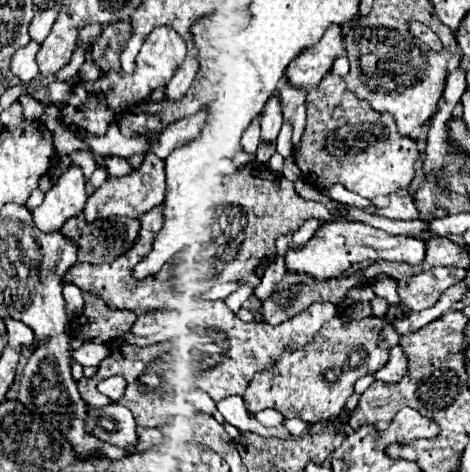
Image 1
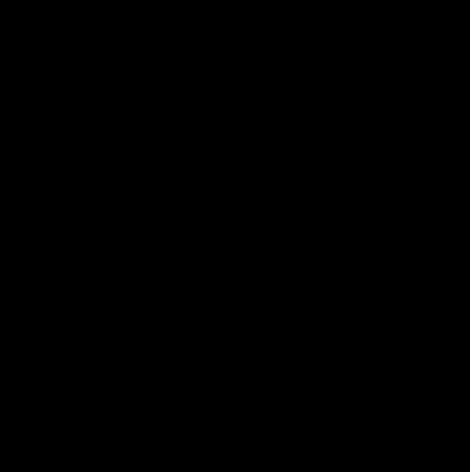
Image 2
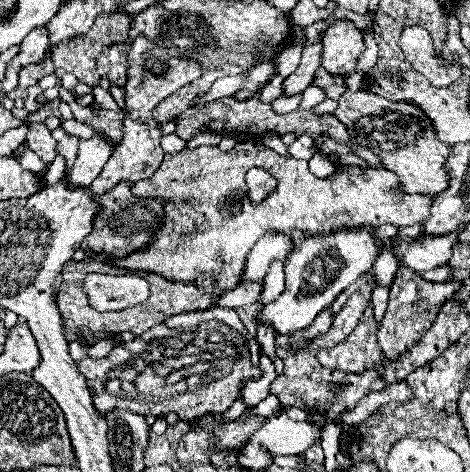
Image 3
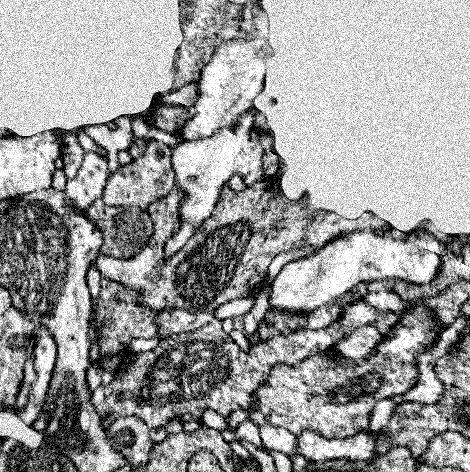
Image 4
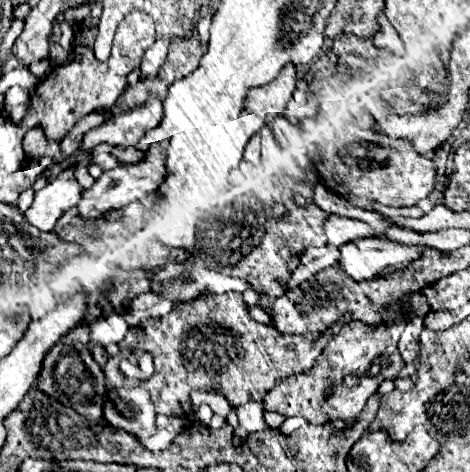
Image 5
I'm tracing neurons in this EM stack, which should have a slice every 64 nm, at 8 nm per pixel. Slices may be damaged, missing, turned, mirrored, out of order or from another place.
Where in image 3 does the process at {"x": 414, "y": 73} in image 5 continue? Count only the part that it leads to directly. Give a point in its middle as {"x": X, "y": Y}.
{"x": 407, "y": 0}

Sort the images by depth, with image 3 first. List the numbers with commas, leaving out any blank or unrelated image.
3, 4, 1, 5

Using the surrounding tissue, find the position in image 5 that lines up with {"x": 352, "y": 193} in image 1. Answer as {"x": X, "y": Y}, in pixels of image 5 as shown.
{"x": 382, "y": 202}

